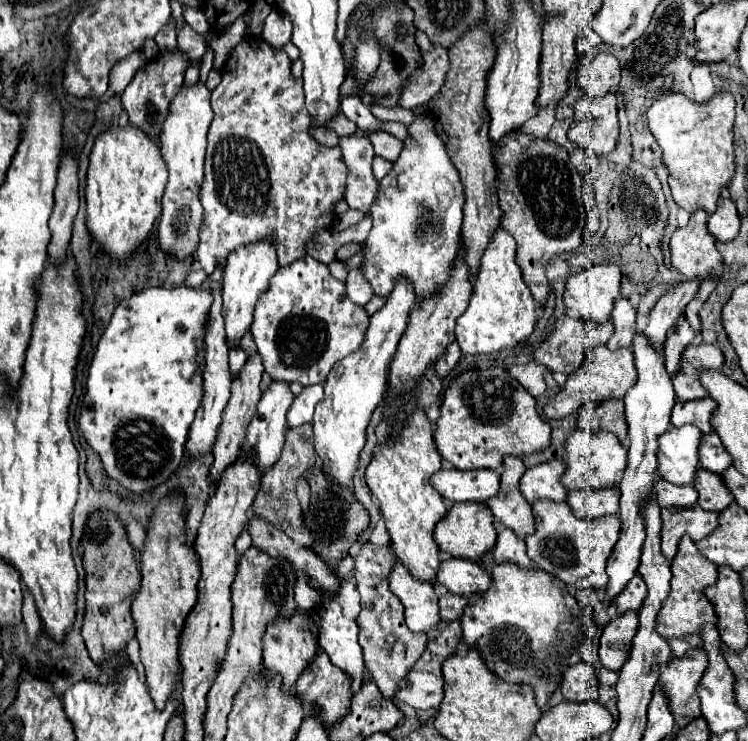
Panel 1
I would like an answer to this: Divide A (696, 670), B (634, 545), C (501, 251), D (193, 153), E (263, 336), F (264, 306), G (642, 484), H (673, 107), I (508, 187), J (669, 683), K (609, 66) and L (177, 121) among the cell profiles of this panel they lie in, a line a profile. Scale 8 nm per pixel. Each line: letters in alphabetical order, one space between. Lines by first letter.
A J
B G
C
D L
E F
H
I
K

